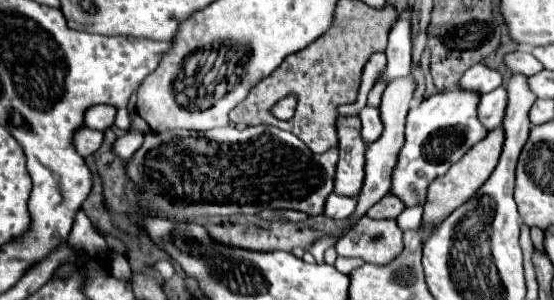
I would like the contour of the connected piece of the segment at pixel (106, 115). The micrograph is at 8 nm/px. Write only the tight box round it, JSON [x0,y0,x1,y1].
[85,106,117,132]

